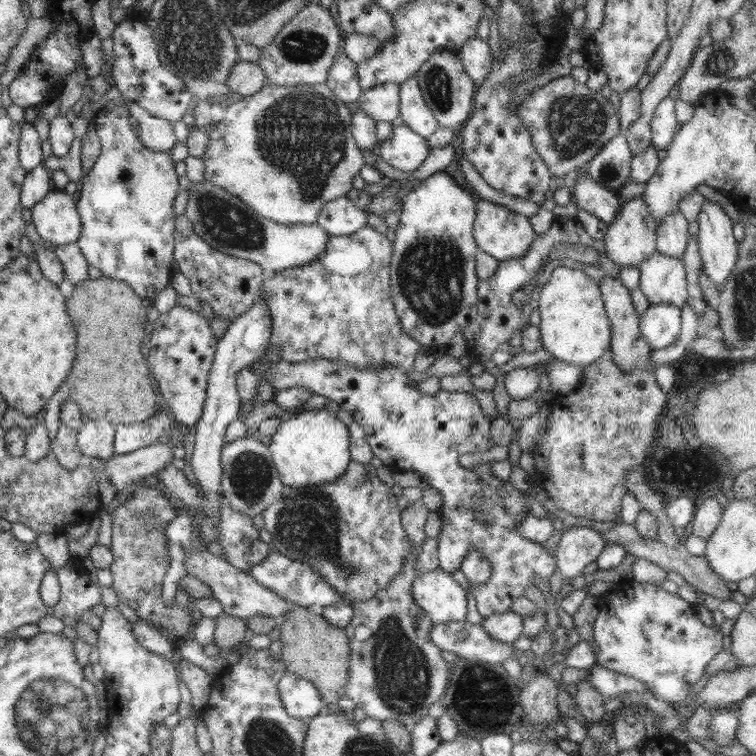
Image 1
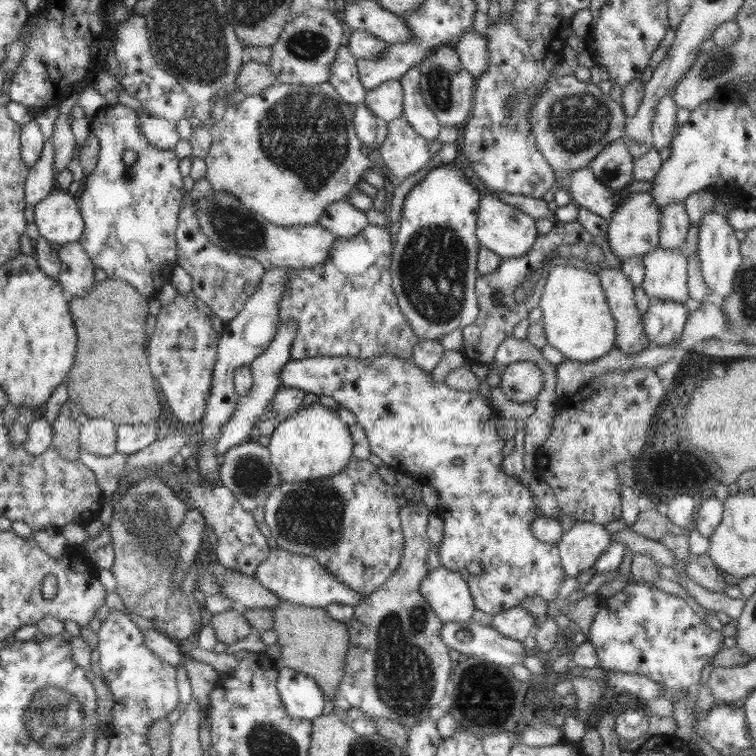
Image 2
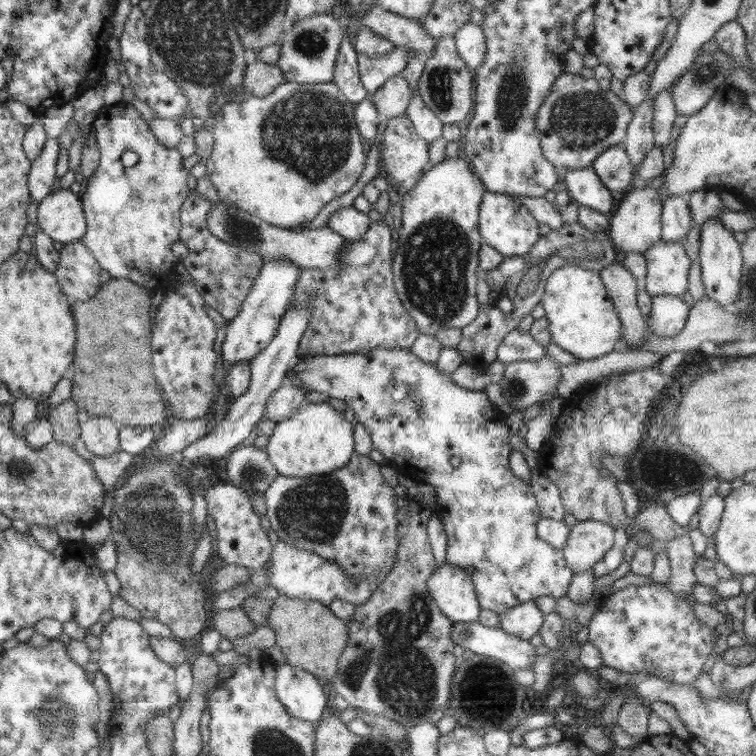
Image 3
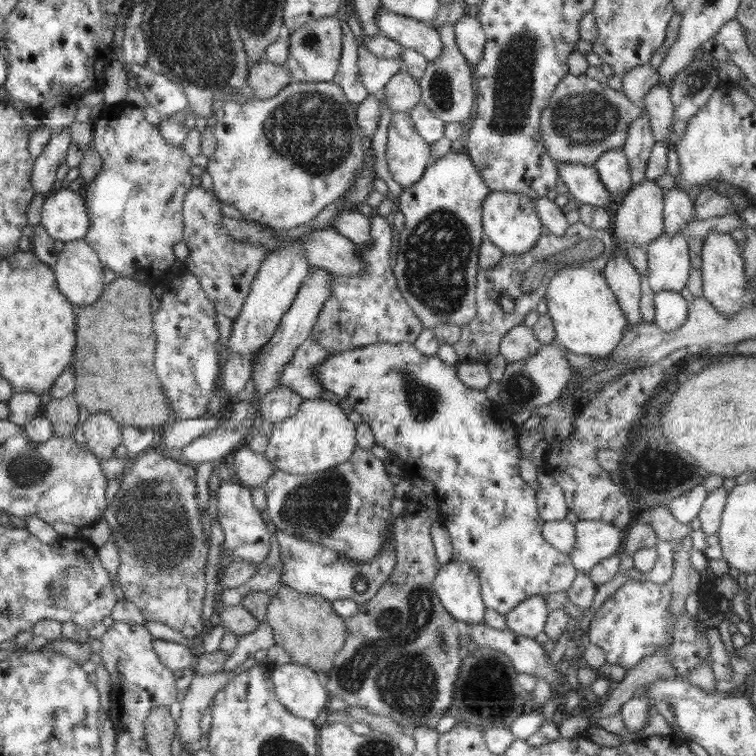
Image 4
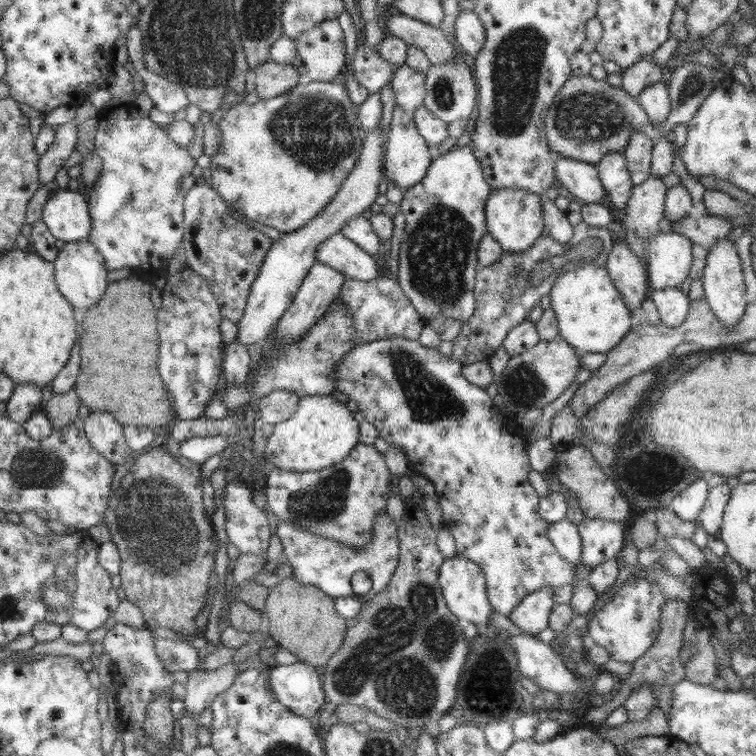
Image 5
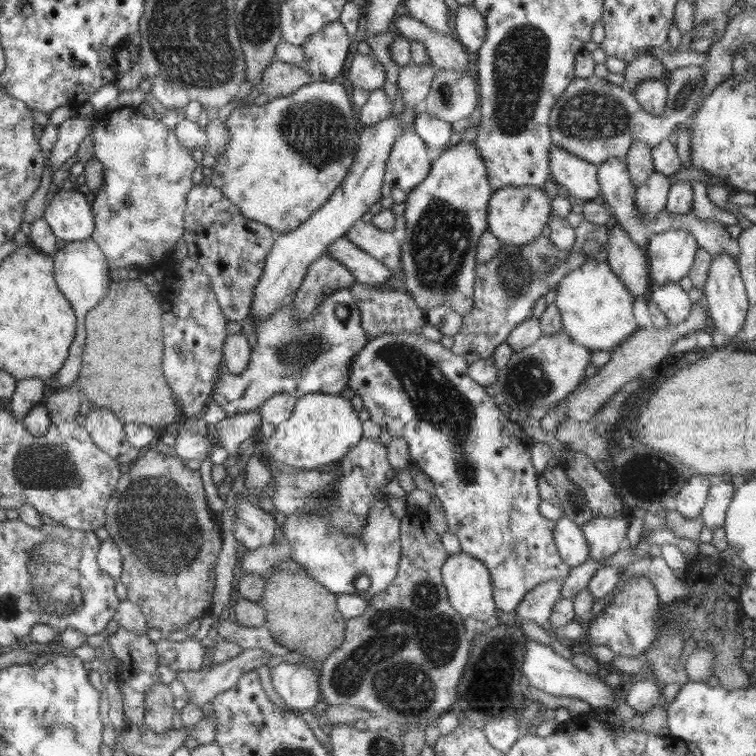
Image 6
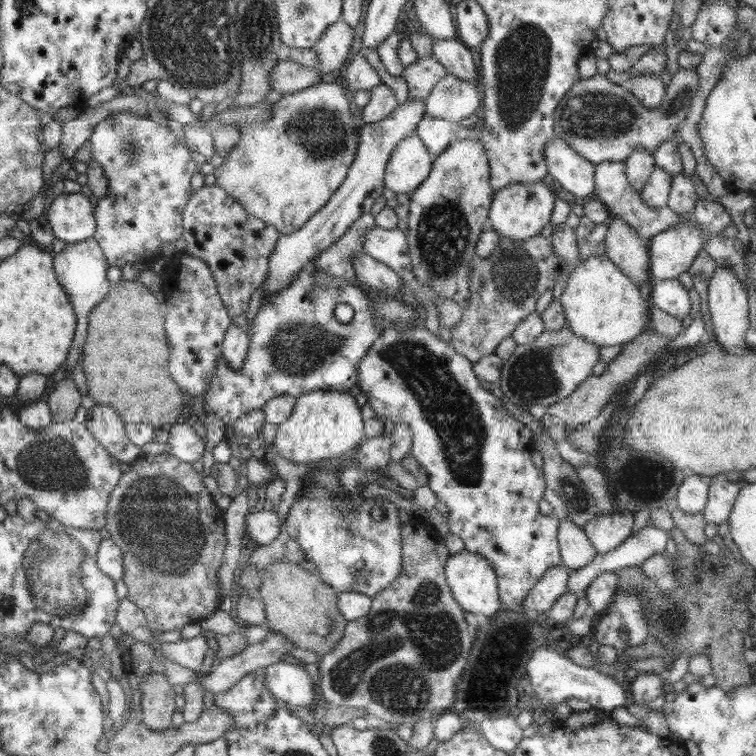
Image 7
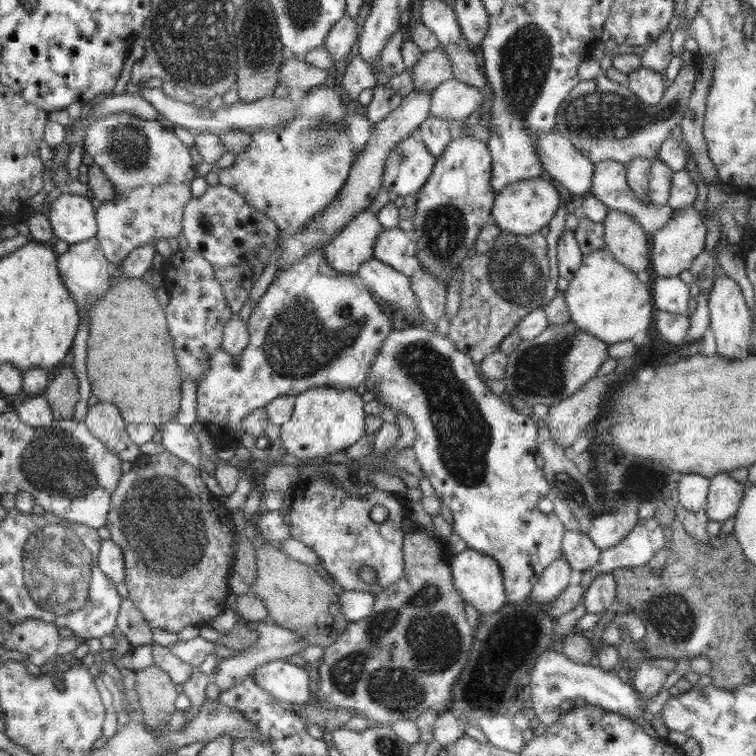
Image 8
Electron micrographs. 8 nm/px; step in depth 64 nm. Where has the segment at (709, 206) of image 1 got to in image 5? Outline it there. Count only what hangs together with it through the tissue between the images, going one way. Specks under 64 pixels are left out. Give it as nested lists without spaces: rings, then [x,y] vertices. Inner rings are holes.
[[[718,240],[716,246],[708,250],[706,266],[703,270],[704,296],[715,317],[723,322],[727,329],[731,329],[744,314],[746,303],[746,285],[744,285],[744,275],[742,275],[742,263],[738,257],[735,244],[730,240]]]

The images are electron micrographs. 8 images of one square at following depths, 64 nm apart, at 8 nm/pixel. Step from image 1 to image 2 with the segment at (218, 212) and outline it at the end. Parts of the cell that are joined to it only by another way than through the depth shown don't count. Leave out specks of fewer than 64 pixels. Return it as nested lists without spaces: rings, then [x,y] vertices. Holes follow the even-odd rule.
[[[212,189],[208,195],[195,200],[197,224],[210,242],[234,254],[255,258],[265,270],[280,268],[309,268],[323,265],[338,238],[320,224],[281,227],[258,213],[248,210],[233,196]]]

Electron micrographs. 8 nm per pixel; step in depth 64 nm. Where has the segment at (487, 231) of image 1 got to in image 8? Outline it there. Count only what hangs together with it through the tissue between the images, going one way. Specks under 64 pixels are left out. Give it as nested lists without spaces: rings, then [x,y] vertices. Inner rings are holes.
[[[540,176],[511,182],[510,185],[496,192],[490,218],[502,231],[512,235],[530,236],[539,232],[550,222],[550,219],[558,210],[559,204],[561,202],[558,190],[550,181],[543,180]]]

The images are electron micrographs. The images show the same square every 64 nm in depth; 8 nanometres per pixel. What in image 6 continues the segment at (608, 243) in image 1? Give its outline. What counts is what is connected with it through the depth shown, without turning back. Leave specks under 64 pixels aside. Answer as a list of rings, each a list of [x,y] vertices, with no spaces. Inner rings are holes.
[[[653,172],[643,185],[636,188],[635,204],[644,221],[651,220],[655,214],[665,210],[670,187],[668,176]]]

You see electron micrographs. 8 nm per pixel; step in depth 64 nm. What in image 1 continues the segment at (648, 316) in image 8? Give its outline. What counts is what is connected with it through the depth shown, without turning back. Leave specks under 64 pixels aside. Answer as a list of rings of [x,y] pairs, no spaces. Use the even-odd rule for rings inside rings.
[[[560,266],[553,270],[541,288],[537,310],[540,311],[542,346],[553,358],[576,366],[587,366],[608,355],[612,340],[599,285],[581,270]]]

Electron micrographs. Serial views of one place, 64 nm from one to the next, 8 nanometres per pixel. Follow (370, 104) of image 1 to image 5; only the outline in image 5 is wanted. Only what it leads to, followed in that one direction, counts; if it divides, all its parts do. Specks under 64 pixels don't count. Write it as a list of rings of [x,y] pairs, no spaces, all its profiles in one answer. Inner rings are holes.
[[[405,64],[398,67],[391,80],[396,107],[400,107],[410,118],[416,109],[423,107],[426,96],[426,72],[418,72]]]

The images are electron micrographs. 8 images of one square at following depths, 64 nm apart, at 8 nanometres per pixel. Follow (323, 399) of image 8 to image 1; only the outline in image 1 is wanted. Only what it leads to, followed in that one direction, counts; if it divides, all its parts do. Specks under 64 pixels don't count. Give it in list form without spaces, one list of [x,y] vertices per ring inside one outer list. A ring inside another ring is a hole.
[[[307,409],[287,420],[283,420],[272,436],[268,446],[272,461],[282,485],[300,489],[301,487],[334,483],[346,473],[351,462],[350,434],[346,424],[336,417],[333,409]]]

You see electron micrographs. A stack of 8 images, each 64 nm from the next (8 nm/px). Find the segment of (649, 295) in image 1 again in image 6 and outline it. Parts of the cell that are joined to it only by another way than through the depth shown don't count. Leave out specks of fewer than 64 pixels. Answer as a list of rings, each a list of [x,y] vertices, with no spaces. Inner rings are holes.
[[[668,230],[650,237],[646,251],[651,284],[680,282],[689,273],[697,250],[696,238],[689,230]]]

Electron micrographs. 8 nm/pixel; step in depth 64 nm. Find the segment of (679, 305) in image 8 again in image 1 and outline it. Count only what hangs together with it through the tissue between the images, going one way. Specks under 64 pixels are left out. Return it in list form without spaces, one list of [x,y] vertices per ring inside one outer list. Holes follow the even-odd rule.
[[[649,305],[640,315],[639,329],[652,350],[671,349],[681,331],[681,307]]]

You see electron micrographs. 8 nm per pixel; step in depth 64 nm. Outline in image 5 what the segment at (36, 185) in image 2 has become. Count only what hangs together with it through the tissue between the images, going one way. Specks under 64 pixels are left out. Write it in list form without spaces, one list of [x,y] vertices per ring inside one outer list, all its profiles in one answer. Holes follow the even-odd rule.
[[[73,119],[55,130],[55,139],[48,150],[39,156],[39,182],[48,184],[55,179],[56,173],[64,166],[78,140],[76,120]]]

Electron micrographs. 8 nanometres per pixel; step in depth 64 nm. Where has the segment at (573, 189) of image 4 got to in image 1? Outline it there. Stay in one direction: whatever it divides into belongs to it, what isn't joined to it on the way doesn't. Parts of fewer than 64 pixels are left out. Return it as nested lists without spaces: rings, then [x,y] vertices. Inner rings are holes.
[[[581,172],[581,176],[578,176],[574,186],[574,198],[578,209],[593,214],[608,225],[621,209],[620,200],[612,190],[594,182],[587,172]]]

